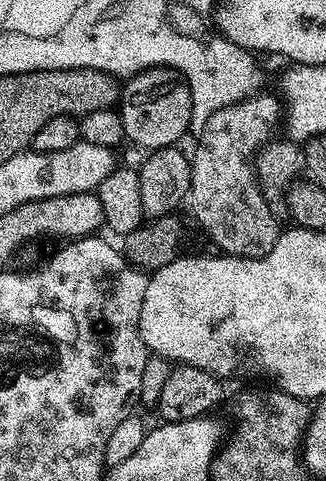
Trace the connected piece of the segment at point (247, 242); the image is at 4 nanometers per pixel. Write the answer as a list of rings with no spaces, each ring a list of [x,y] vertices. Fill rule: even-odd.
[[[254,94],[234,106],[218,110],[218,114],[211,116],[199,129],[196,149],[190,152],[192,177],[186,201],[187,207],[192,207],[193,218],[212,235],[221,253],[251,260],[268,256],[282,231],[281,225],[276,225],[279,224],[277,217],[272,215],[260,193],[260,183],[249,163],[268,143],[276,118],[282,114],[279,99],[260,95]]]

